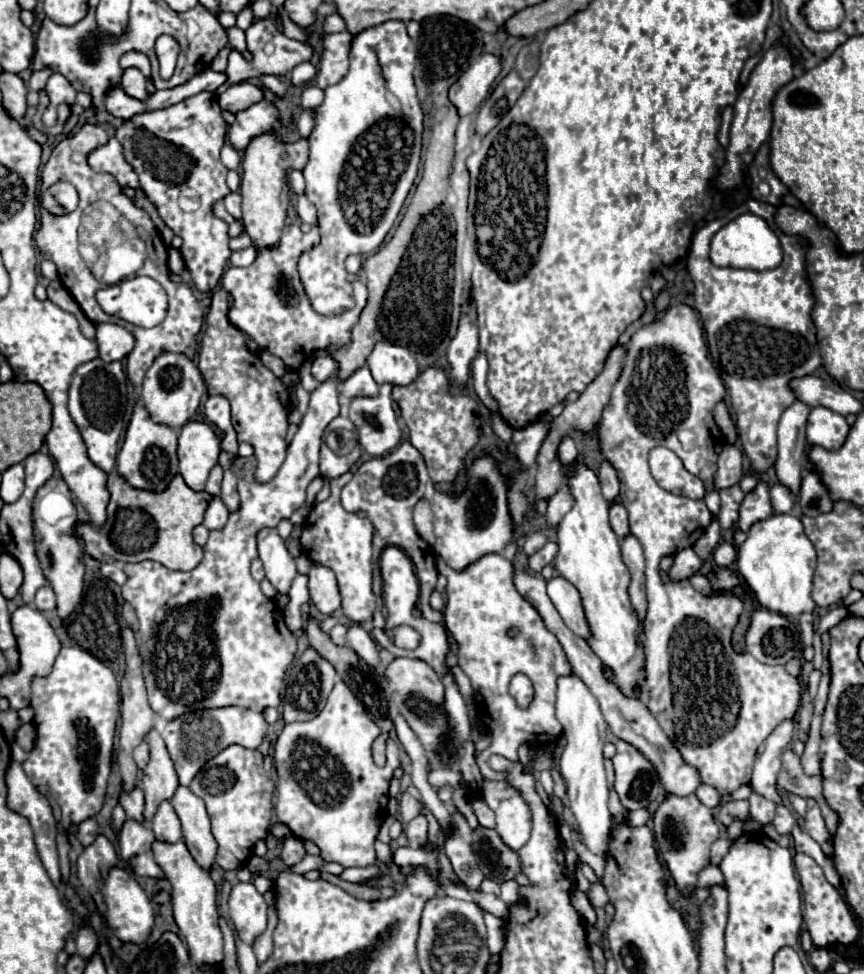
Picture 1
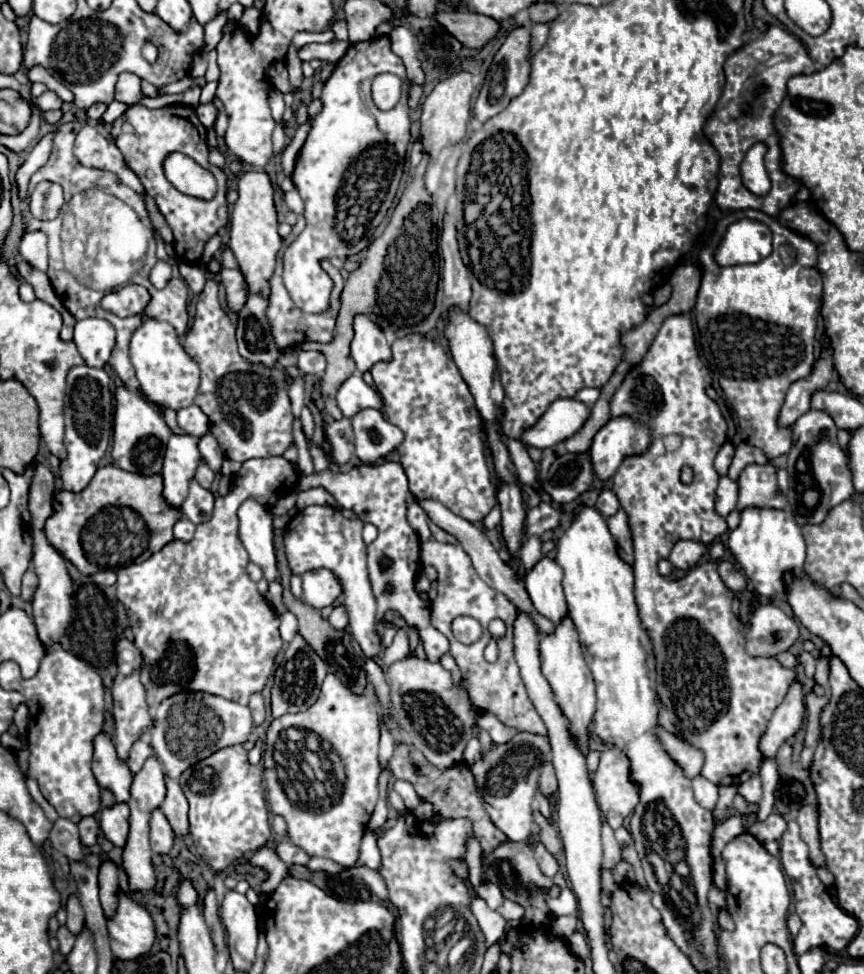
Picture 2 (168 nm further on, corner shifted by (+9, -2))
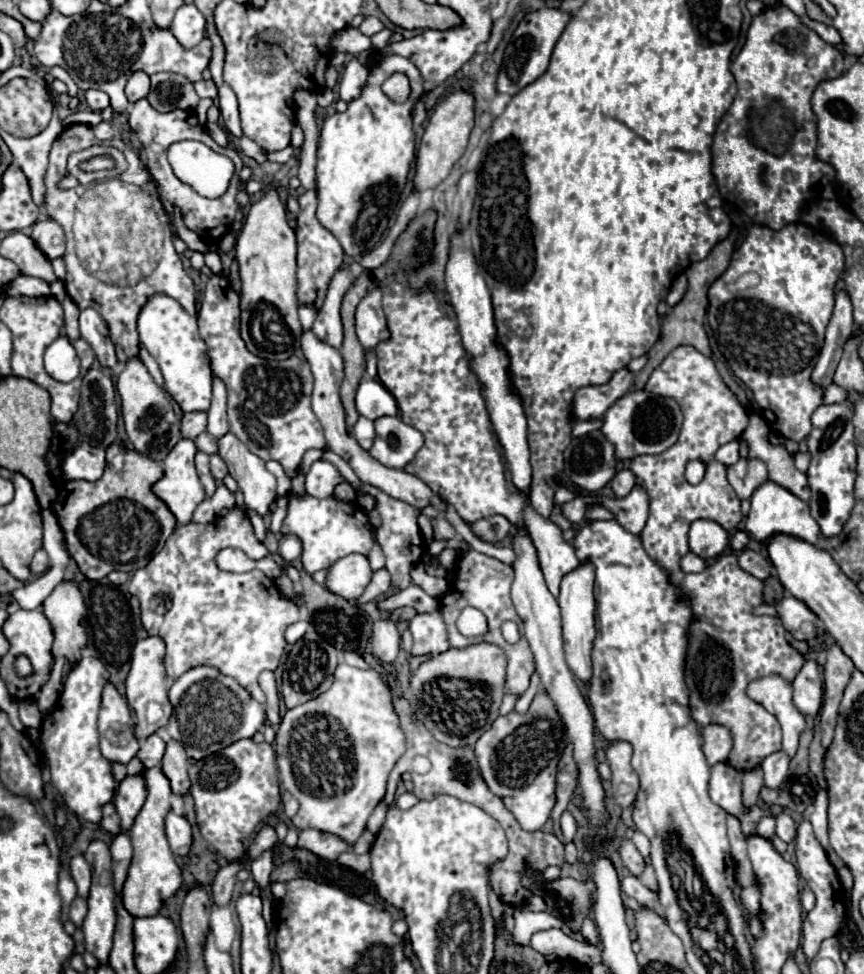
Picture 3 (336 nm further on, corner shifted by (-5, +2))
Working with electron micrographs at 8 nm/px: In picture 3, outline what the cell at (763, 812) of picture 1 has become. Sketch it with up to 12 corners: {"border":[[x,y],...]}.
{"border":[[782,751],[762,761],[764,785],[780,787],[790,757]]}

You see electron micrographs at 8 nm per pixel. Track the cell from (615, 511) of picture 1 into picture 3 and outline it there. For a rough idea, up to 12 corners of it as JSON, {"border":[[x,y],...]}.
{"border":[[630,469],[618,471],[612,479],[616,497],[626,497],[636,477]]}

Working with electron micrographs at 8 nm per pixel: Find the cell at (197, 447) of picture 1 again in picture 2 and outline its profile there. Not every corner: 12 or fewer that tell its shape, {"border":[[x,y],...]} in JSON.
{"border":[[172,435],[164,455],[164,497],[180,507],[200,465],[200,439]]}

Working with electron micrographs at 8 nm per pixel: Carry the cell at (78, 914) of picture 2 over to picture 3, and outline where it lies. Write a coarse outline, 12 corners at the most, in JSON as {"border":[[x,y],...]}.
{"border":[[84,855],[70,859],[70,875],[80,897],[88,897],[92,869]]}

